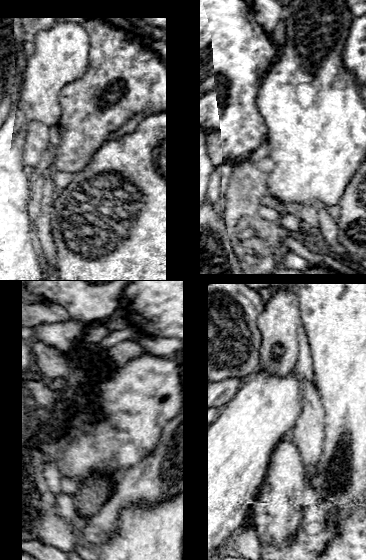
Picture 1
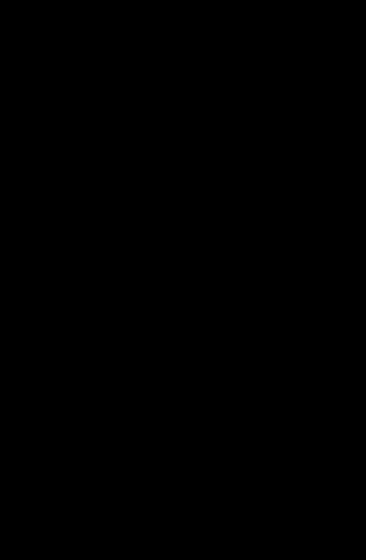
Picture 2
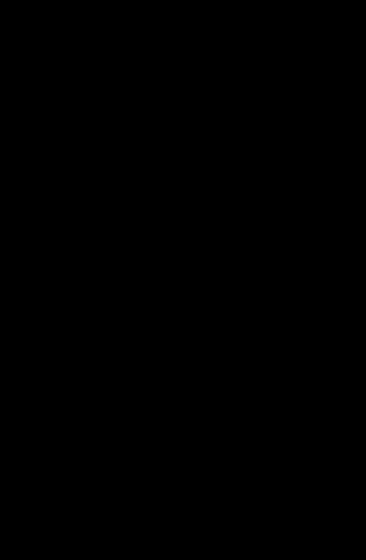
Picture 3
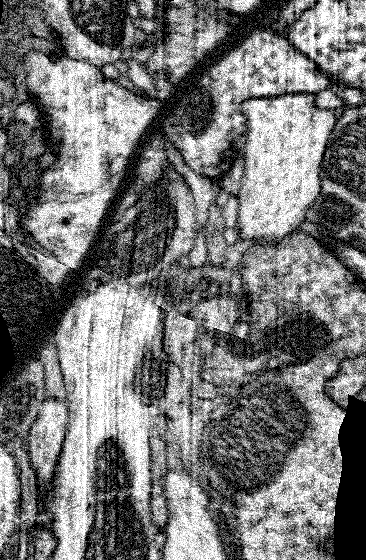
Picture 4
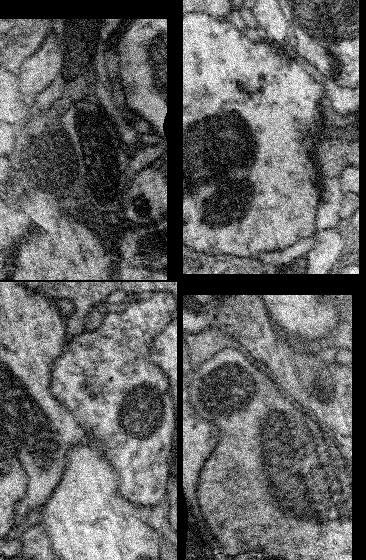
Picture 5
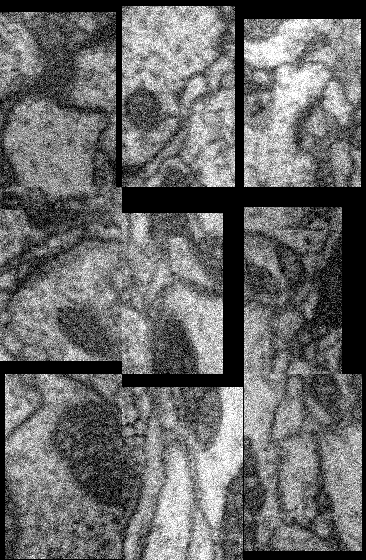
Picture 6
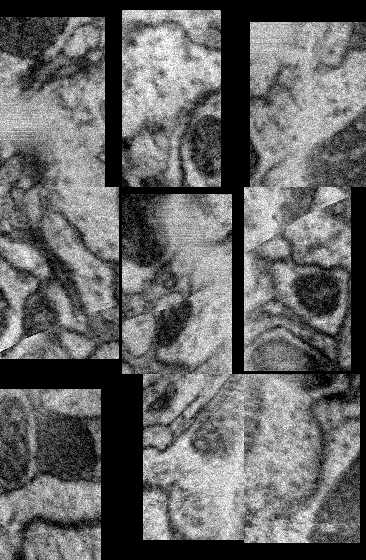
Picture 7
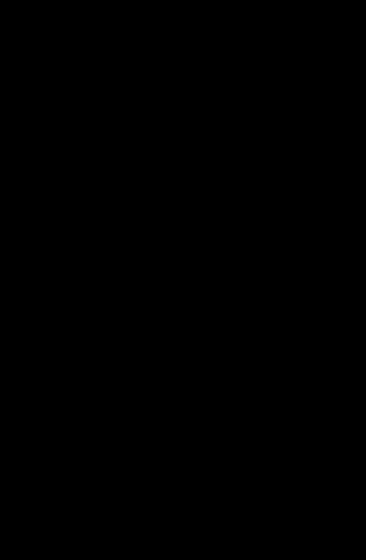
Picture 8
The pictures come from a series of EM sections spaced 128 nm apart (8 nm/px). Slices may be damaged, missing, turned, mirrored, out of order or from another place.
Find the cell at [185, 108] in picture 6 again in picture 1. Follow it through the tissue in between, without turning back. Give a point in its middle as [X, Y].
[162, 346]

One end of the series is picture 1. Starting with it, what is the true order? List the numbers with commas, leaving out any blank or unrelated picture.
1, 6, 4, 5, 7

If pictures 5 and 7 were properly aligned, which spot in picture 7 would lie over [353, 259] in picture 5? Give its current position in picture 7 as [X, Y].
[0, 247]

